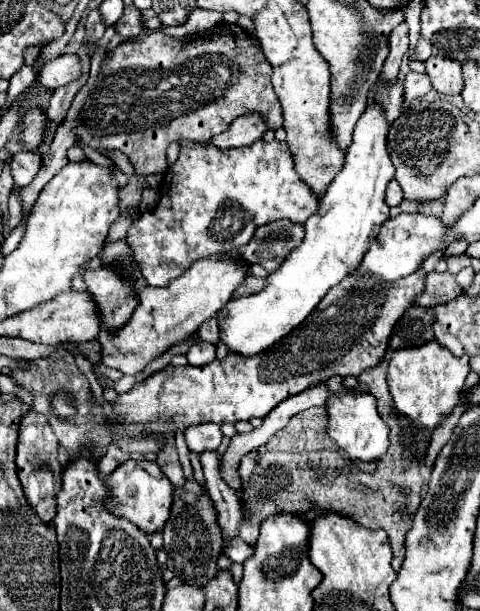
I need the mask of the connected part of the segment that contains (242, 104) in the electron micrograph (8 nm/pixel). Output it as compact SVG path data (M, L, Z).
M219 24L203 34L183 38L171 38L157 30L105 52L99 78L91 86L87 102L83 104L83 116L79 114L75 142L97 152L121 150L137 172L155 174L167 170L165 152L171 142L179 142L183 138L209 142L213 136L225 132L235 118L249 112L259 112L265 116L265 122L273 130L283 124L281 104L271 84L271 64L265 60L265 54L257 46L255 38L247 36L247 32L237 24Z

